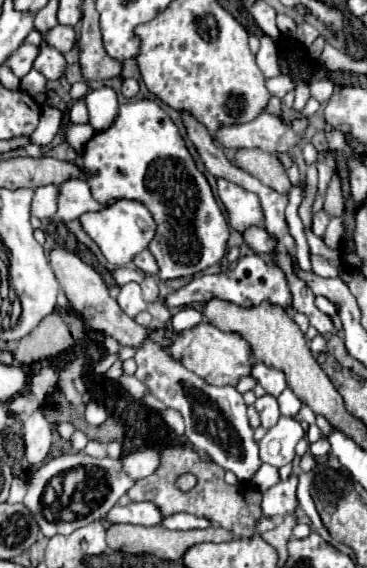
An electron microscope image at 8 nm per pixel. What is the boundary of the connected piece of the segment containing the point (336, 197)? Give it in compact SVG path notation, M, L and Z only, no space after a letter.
M334 172L328 188L326 188L326 202L324 202L324 210L330 216L342 216L344 212L344 196L342 196L342 182L338 178L338 174Z

